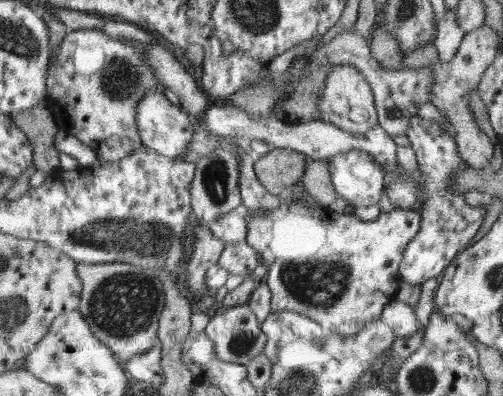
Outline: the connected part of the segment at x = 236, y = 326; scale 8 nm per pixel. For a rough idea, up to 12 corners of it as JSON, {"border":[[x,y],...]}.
{"border":[[246,304],[212,312],[204,334],[221,362],[246,365],[267,336]]}

